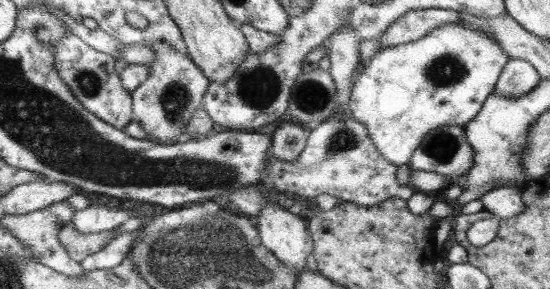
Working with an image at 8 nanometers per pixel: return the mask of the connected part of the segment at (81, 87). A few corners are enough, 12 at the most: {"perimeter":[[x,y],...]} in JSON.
{"perimeter":[[70,32],[58,41],[59,77],[93,115],[119,130],[132,95],[113,56]]}

